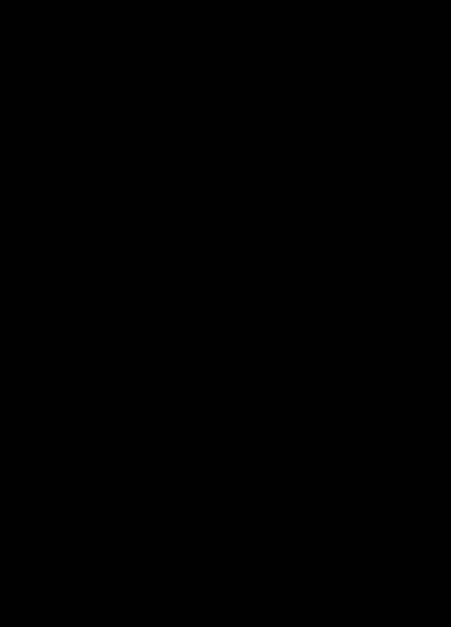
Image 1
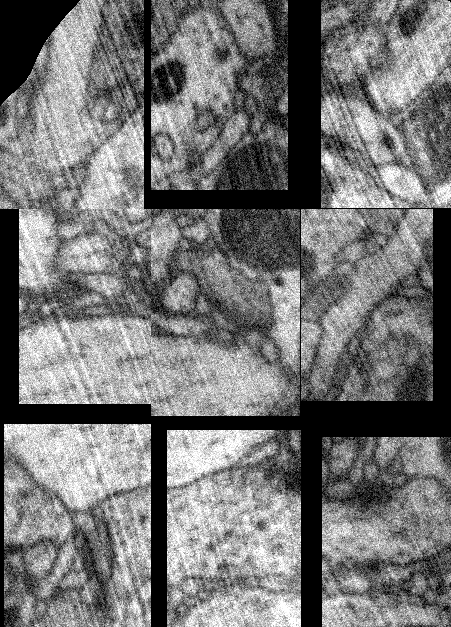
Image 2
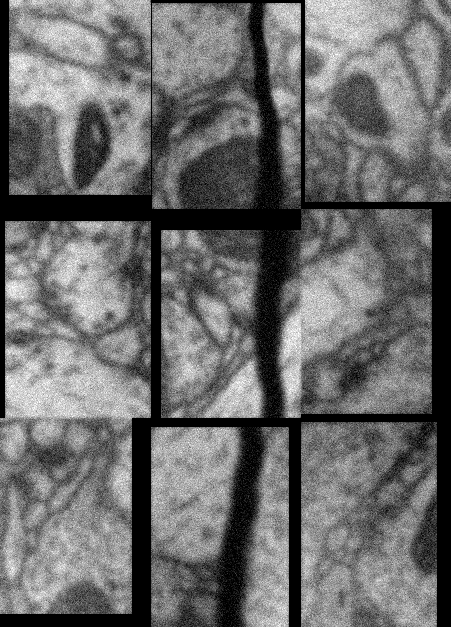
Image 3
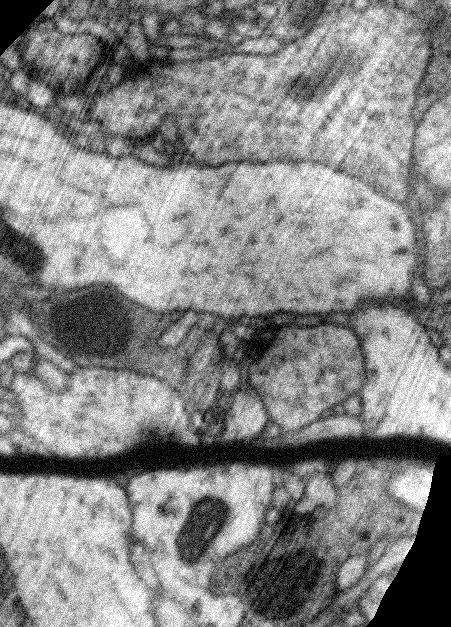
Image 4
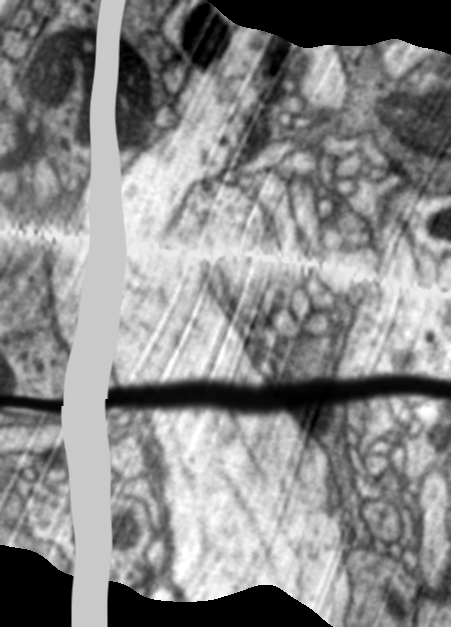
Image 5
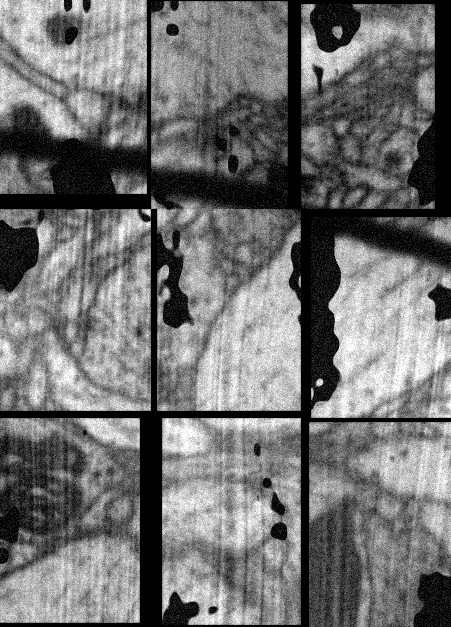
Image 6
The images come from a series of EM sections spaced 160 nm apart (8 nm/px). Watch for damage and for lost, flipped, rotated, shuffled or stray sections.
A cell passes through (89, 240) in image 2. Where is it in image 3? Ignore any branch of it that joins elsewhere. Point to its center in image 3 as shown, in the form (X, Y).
(122, 347)

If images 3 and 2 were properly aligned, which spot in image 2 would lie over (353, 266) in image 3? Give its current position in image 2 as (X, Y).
(375, 357)

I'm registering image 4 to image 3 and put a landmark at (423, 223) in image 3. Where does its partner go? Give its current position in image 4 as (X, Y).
(0, 212)

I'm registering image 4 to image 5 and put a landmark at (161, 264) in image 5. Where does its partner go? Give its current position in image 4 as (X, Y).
(328, 265)

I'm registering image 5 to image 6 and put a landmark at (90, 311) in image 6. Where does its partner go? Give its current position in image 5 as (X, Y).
(241, 191)

